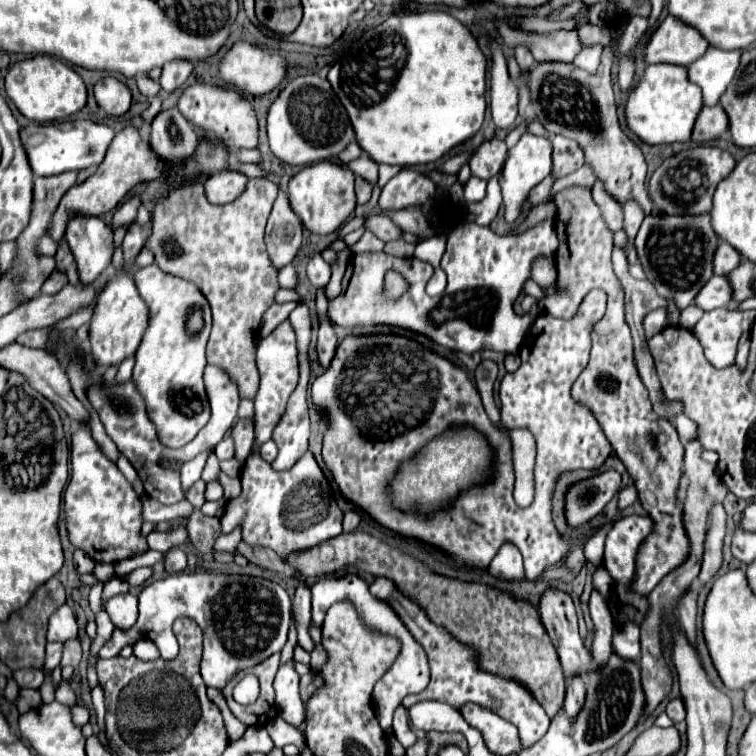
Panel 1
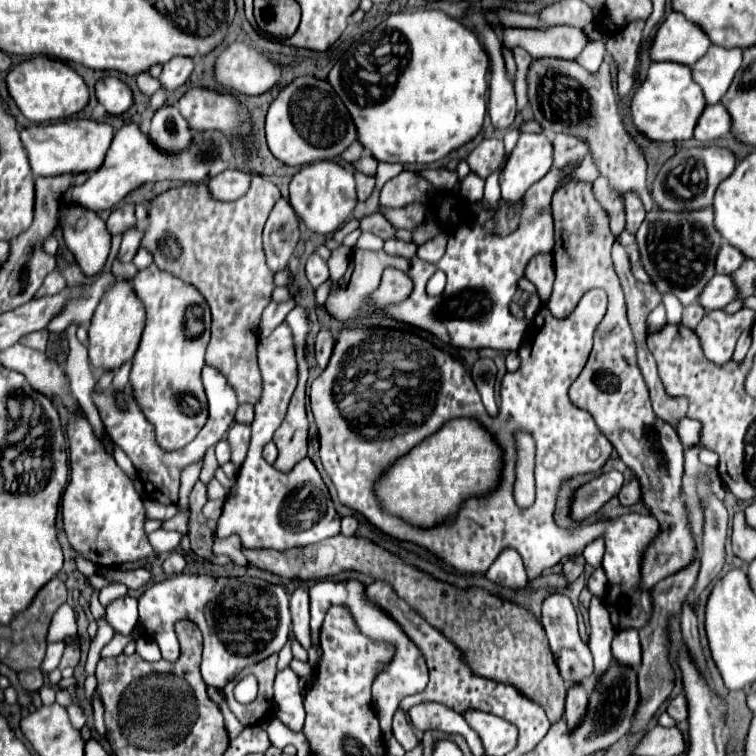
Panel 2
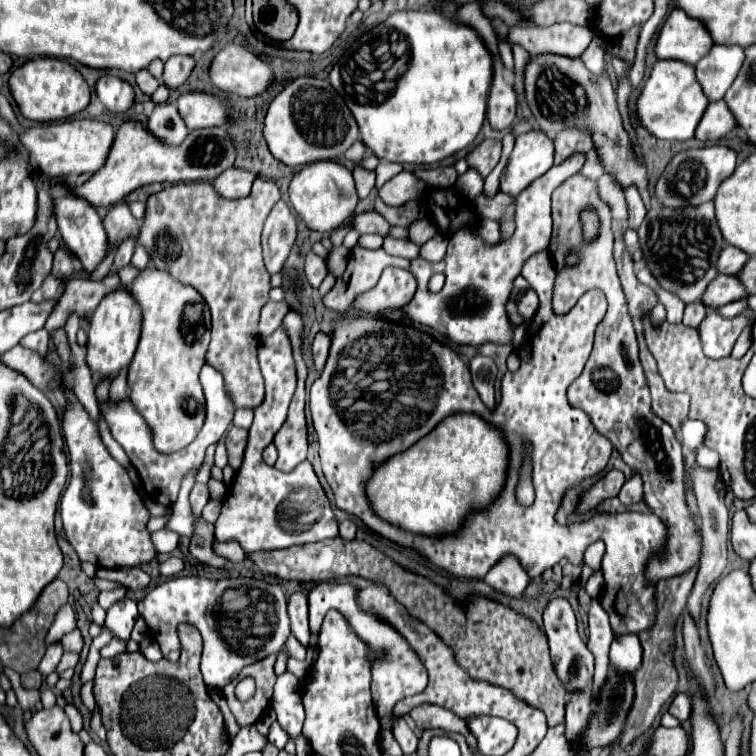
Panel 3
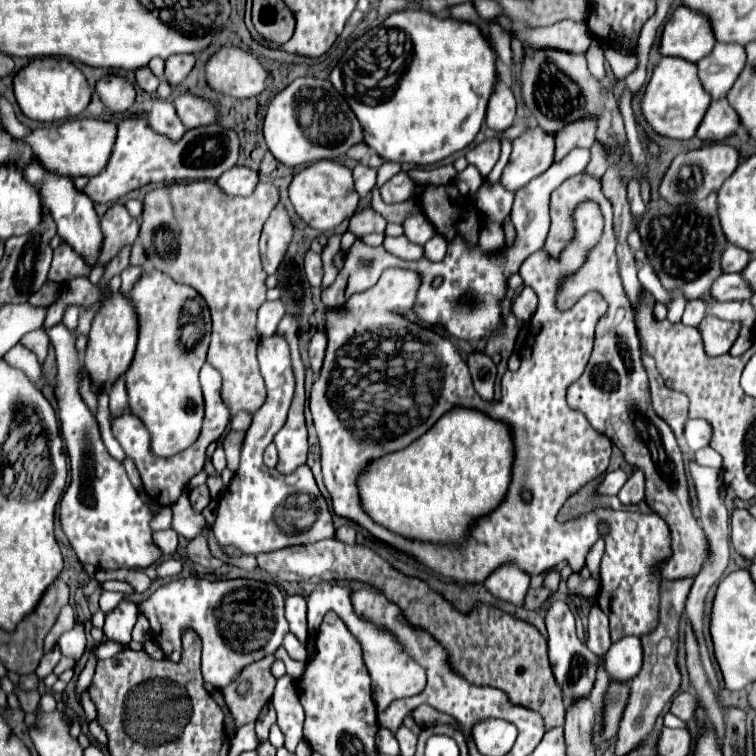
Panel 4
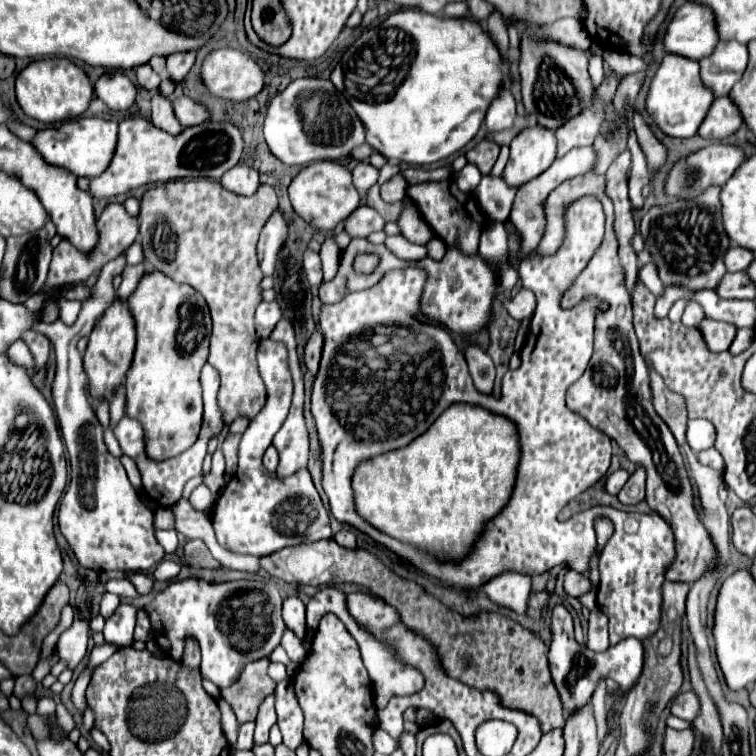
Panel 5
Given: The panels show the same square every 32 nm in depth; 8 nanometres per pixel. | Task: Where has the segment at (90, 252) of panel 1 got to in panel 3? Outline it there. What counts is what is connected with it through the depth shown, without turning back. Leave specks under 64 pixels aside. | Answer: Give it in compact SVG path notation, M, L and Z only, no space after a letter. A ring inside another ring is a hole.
M64 184L52 186L52 202L54 202L54 208L56 208L58 230L62 234L64 244L80 260L82 268L88 274L94 272L98 268L98 264L106 258L106 252L108 252L108 236L106 236L106 230L102 226L102 218L96 214L96 210L92 210L90 204L86 204L84 200L78 200L68 190L68 186L64 186Z

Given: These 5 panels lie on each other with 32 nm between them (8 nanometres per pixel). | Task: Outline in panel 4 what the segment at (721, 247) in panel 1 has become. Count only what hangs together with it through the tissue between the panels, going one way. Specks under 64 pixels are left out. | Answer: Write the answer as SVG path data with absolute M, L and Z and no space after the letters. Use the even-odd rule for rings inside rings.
M728 244L726 250L722 252L720 266L722 266L722 272L742 272L746 268L748 260L750 260L748 252L744 252L742 248L736 248L736 246Z

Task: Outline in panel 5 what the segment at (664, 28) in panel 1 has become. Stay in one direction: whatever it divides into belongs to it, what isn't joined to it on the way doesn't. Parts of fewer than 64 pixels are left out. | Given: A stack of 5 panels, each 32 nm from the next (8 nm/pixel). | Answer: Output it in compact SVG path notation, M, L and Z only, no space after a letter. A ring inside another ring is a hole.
M686 2L680 6L670 20L664 34L666 54L678 54L690 60L702 60L712 54L712 48L718 44L716 24L712 12L702 4Z

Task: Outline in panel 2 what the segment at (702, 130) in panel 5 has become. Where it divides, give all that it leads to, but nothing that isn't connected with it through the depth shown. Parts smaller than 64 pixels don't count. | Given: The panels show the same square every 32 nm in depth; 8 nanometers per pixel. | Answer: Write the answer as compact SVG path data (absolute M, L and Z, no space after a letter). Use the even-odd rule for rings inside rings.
M722 104L706 106L700 120L694 128L694 138L698 142L712 142L724 134L728 134L732 128L732 120L728 116L728 110Z

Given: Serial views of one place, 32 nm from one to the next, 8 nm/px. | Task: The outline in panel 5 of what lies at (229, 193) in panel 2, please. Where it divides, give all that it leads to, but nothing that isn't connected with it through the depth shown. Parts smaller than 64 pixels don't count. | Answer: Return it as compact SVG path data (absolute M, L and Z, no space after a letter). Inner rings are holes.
M236 164L220 178L220 184L226 190L236 192L240 196L252 196L256 192L256 188L260 186L260 178L254 168L246 166L246 164Z

